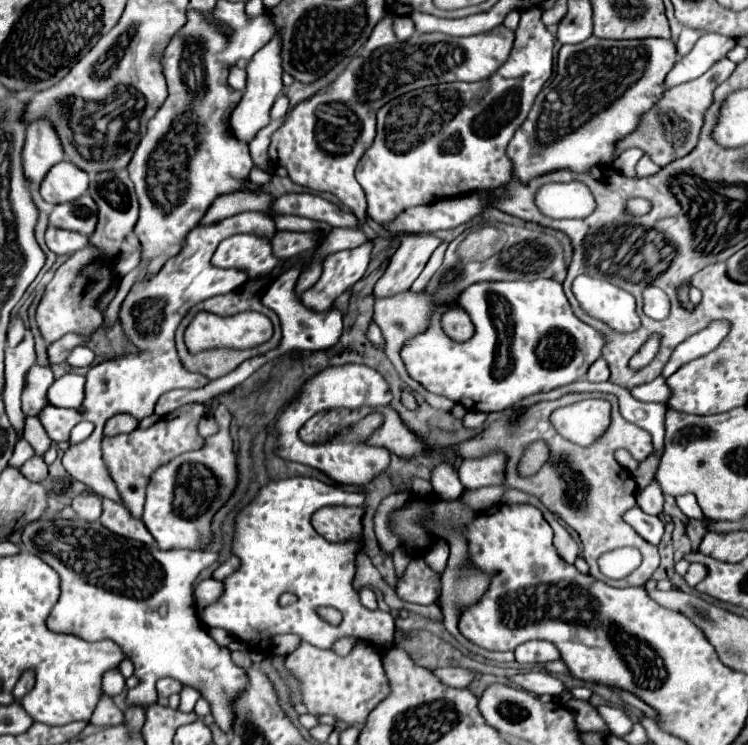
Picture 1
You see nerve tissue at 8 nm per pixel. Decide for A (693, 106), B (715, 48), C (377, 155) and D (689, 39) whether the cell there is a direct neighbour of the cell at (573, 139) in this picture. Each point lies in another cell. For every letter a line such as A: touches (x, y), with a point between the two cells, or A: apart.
A: touches (641, 121)
B: touches (669, 72)
C: touches (517, 128)
D: touches (676, 49)

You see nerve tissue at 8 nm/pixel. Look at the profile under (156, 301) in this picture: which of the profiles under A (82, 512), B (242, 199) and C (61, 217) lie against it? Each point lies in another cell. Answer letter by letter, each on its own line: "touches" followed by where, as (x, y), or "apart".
A: touches (96, 493)
B: touches (237, 213)
C: apart

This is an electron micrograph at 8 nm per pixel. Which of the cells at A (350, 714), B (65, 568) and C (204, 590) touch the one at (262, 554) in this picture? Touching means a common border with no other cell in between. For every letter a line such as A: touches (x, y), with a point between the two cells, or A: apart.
A: touches (315, 645)
B: touches (204, 625)
C: touches (219, 598)

